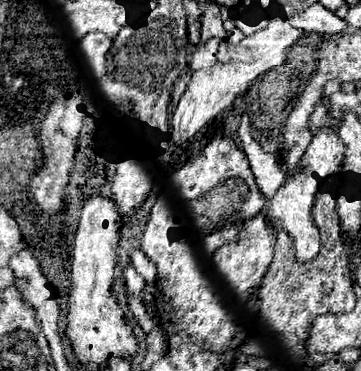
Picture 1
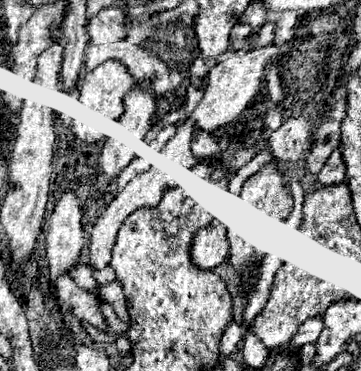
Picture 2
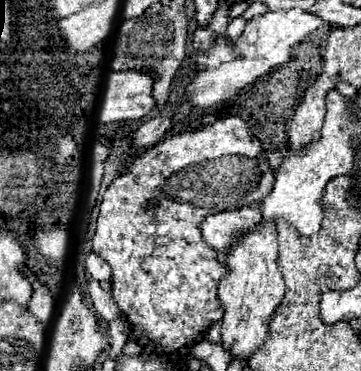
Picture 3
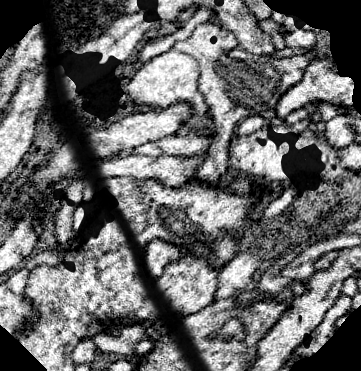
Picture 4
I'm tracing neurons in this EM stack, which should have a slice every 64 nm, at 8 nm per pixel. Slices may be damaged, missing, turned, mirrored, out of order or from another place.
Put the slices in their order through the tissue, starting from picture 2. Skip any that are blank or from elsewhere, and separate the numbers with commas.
2, 4, 1, 3

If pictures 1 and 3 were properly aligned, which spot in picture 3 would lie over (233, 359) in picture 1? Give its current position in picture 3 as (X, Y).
(192, 364)

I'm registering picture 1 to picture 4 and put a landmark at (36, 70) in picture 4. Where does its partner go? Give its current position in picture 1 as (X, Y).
(7, 223)

